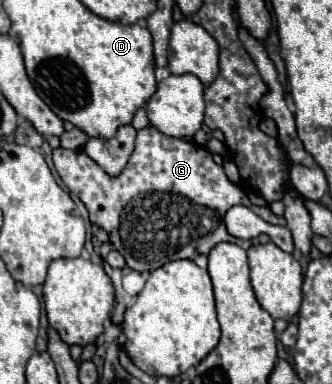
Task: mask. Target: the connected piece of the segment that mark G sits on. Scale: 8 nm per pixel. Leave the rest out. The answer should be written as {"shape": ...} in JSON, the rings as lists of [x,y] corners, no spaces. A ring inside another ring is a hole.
{"shape":[[[152,125],[138,131],[134,153],[130,155],[126,169],[118,177],[108,177],[108,173],[102,167],[98,167],[84,153],[84,149],[72,149],[72,151],[54,149],[54,167],[60,175],[60,179],[64,181],[64,185],[70,189],[70,193],[78,195],[78,199],[86,205],[86,209],[90,213],[90,221],[96,223],[98,227],[102,227],[110,235],[110,243],[126,259],[126,265],[140,273],[154,271],[176,259],[194,259],[198,253],[208,255],[208,251],[220,241],[238,243],[242,249],[248,249],[252,245],[252,241],[240,243],[240,239],[230,237],[230,233],[226,231],[226,225],[224,225],[224,215],[234,205],[250,207],[256,215],[260,215],[268,223],[286,225],[286,219],[276,217],[270,211],[270,207],[254,207],[248,201],[246,193],[226,177],[224,169],[214,163],[212,155],[204,147],[184,141],[184,139],[166,137]]]}

